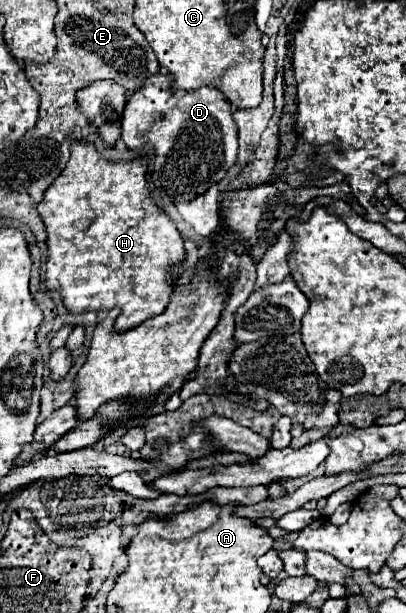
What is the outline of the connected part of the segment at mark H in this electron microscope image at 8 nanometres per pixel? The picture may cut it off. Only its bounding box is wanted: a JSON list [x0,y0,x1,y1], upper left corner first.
[38,142,186,332]

